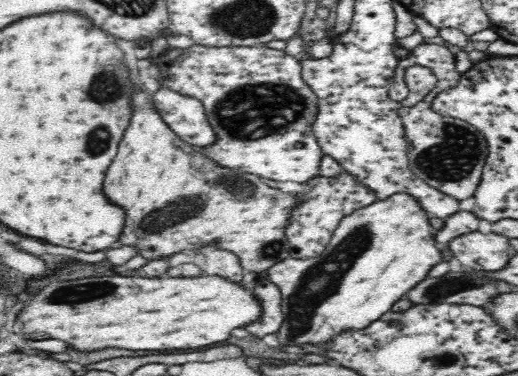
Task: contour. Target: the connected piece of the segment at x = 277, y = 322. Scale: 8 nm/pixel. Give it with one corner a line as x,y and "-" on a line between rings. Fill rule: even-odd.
267,273
257,275
257,285
253,293
259,299
263,297
263,313
259,321
253,321
251,325
245,327
251,334
262,338
269,333
278,333
284,319
281,309
282,295
279,291
279,286
267,279

